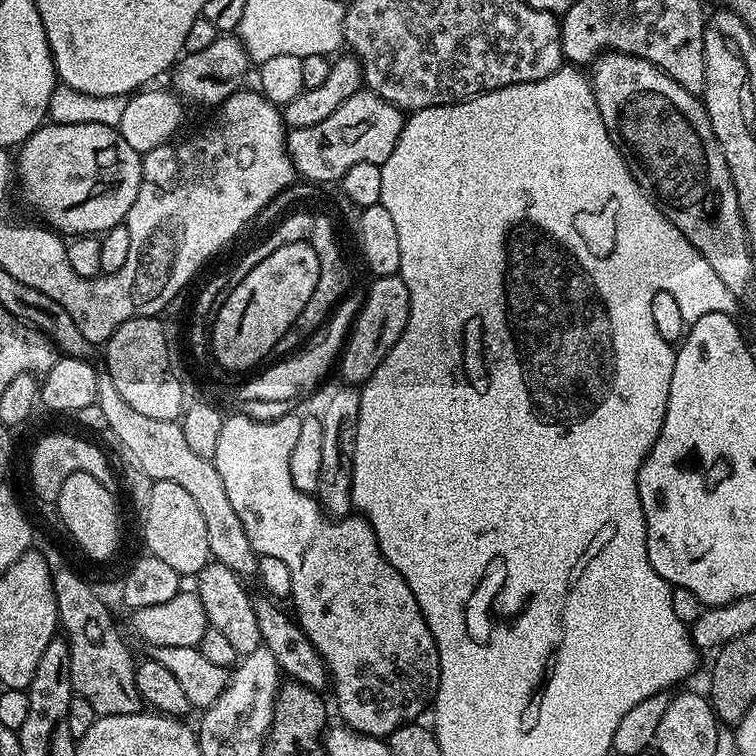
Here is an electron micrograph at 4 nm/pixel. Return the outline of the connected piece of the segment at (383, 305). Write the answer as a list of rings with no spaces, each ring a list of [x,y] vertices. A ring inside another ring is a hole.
[[[397,274],[394,276],[378,276],[373,284],[363,293],[364,303],[353,321],[344,342],[343,351],[339,355],[338,370],[345,385],[364,386],[384,363],[384,355],[392,351],[392,347],[400,342],[402,330],[408,328],[410,314],[410,290],[408,281]]]

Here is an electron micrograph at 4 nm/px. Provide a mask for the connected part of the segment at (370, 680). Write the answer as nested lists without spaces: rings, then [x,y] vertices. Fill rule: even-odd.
[[[235,414],[235,416],[229,415],[227,419],[225,419],[224,425],[222,426],[222,434],[218,434],[217,452],[214,463],[216,465],[216,469],[218,470],[218,474],[222,474],[222,482],[226,486],[226,494],[230,498],[230,503],[233,504],[234,510],[236,513],[238,513],[238,518],[240,521],[242,521],[242,526],[246,530],[246,538],[250,538],[250,546],[253,550],[256,551],[257,557],[269,556],[270,558],[278,558],[285,566],[288,567],[288,569],[290,569],[290,582],[292,583],[292,595],[290,597],[290,604],[293,604],[293,606],[296,607],[296,612],[294,611],[294,619],[296,623],[300,625],[301,630],[308,635],[310,642],[314,646],[314,650],[318,650],[318,654],[324,660],[324,665],[328,667],[330,692],[333,692],[333,694],[336,695],[336,708],[338,711],[340,711],[341,718],[344,719],[341,721],[343,721],[347,727],[352,728],[356,732],[361,732],[363,736],[378,736],[381,738],[387,738],[387,736],[391,734],[392,731],[394,731],[394,729],[396,729],[398,726],[402,726],[403,724],[415,721],[417,718],[423,717],[420,715],[423,714],[424,707],[426,707],[427,704],[431,702],[431,700],[433,703],[433,701],[437,699],[440,690],[440,648],[438,645],[436,645],[436,639],[432,633],[432,626],[426,622],[426,618],[424,617],[424,610],[418,606],[418,602],[414,598],[414,594],[410,590],[410,586],[406,582],[406,578],[402,578],[402,574],[400,573],[399,568],[390,566],[390,562],[386,562],[384,551],[382,551],[382,549],[378,546],[376,529],[371,528],[370,525],[368,525],[368,521],[359,514],[349,514],[339,518],[329,518],[326,515],[324,509],[321,508],[320,502],[316,499],[315,495],[309,494],[307,492],[300,492],[294,486],[294,482],[290,479],[290,453],[293,452],[294,446],[298,442],[298,430],[300,429],[300,421],[301,417],[296,414],[280,417],[276,421],[254,421],[251,420],[251,418],[248,416],[243,416],[241,414]]]

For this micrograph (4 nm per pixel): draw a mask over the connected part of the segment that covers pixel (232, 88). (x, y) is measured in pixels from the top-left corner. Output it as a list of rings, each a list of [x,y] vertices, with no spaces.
[[[220,34],[217,35],[214,42],[210,42],[210,46],[198,50],[194,54],[184,52],[181,55],[171,73],[171,76],[173,75],[171,87],[181,101],[187,102],[189,105],[192,103],[219,106],[224,103],[226,98],[241,91],[243,84],[240,83],[247,78],[248,67],[250,67],[250,61],[244,43],[235,35]]]

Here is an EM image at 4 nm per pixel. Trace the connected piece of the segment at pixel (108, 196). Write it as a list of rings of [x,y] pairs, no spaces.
[[[82,122],[81,124],[53,124],[45,123],[43,126],[36,129],[35,132],[24,140],[24,143],[19,145],[18,153],[14,160],[14,172],[18,177],[18,188],[24,191],[24,196],[40,211],[40,216],[48,228],[55,230],[57,233],[63,234],[65,237],[87,236],[89,234],[103,234],[108,232],[114,226],[125,223],[128,219],[128,211],[130,206],[134,206],[134,198],[138,198],[138,186],[142,186],[142,166],[144,161],[141,153],[134,150],[134,146],[129,146],[126,138],[122,138],[119,127],[111,128],[105,124],[95,124],[94,122]]]

